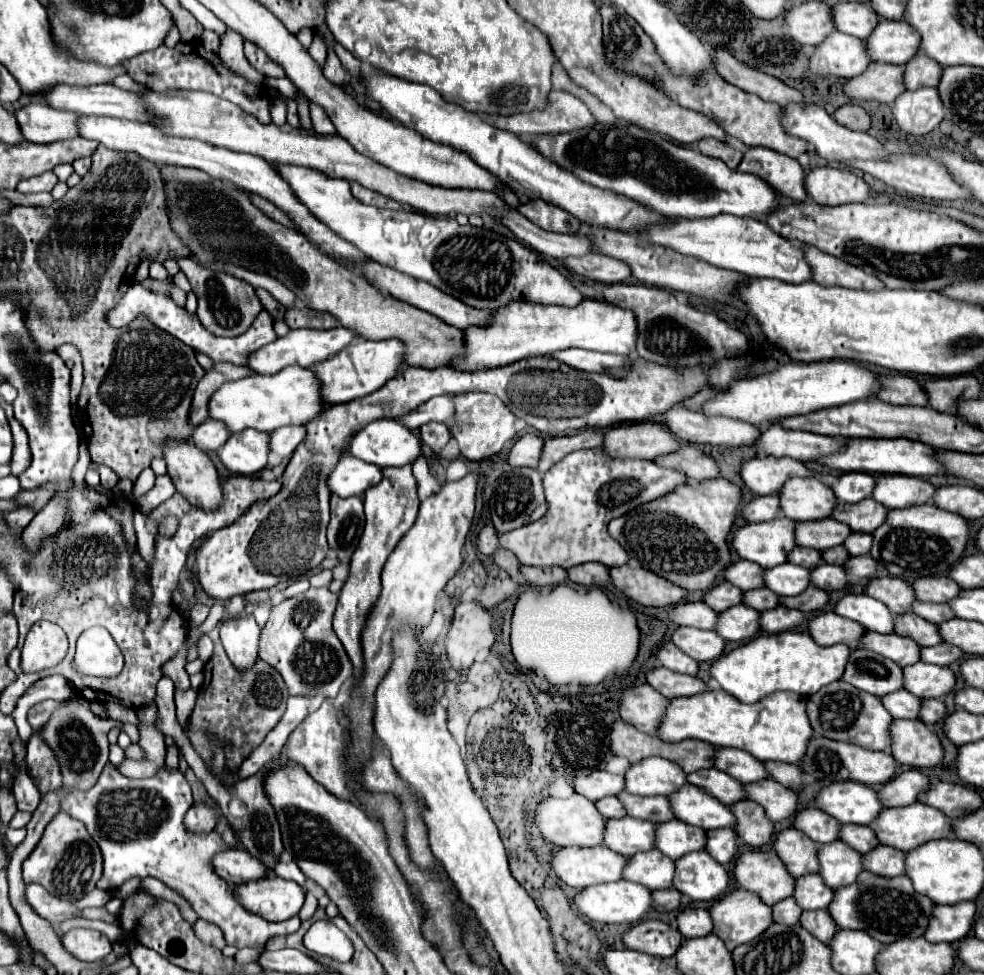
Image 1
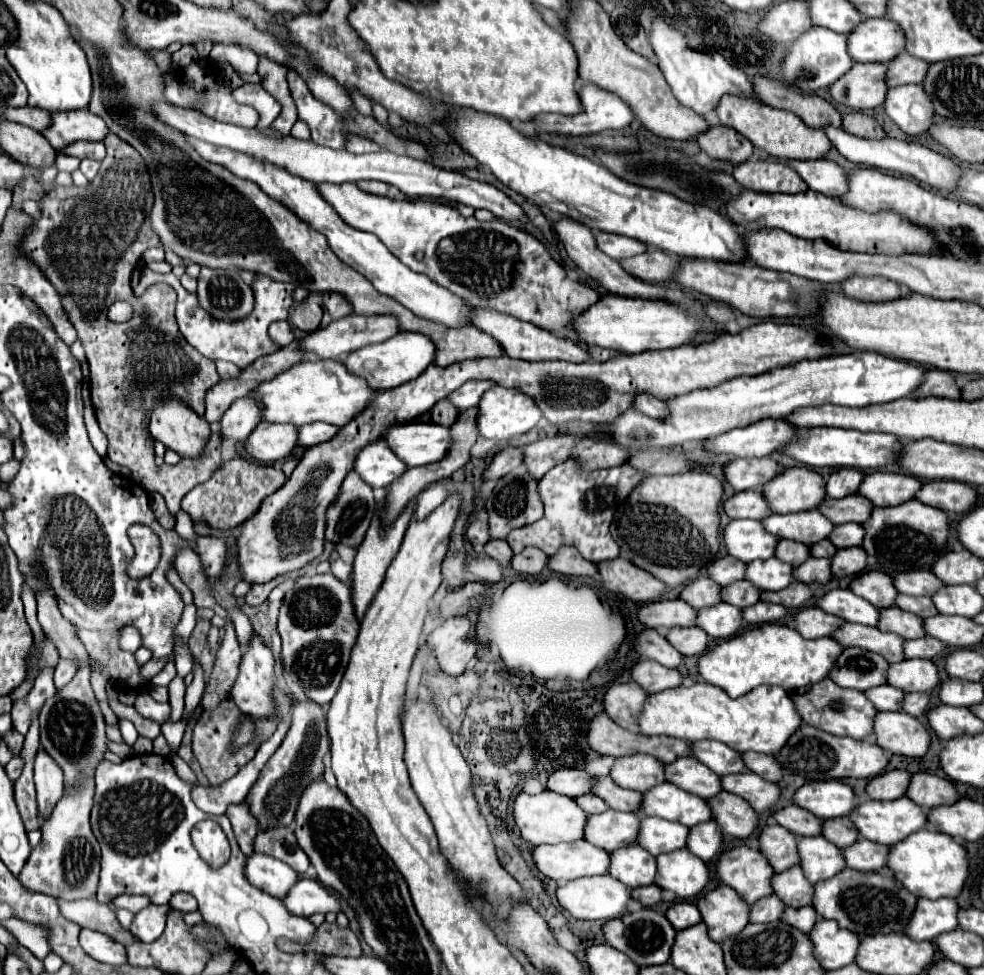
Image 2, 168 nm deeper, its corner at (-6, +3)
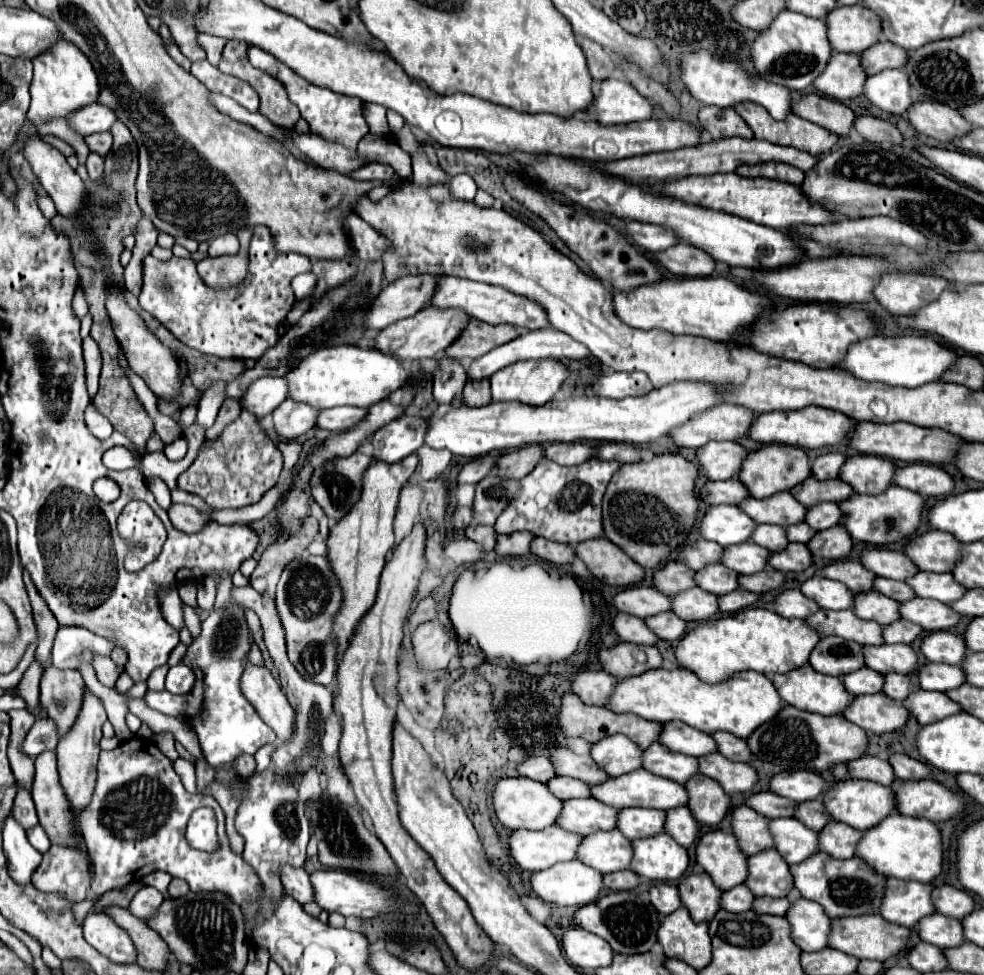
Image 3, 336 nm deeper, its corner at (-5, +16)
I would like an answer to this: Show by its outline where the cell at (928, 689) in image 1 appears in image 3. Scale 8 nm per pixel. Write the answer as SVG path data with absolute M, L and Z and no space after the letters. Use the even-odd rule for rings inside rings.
M910 644L866 646L866 666L880 674L912 674L918 670L918 654Z

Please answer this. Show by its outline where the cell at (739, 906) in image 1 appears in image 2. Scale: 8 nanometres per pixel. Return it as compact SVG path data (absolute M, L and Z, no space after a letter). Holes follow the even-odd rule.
M727 885L703 893L695 905L715 943L737 935L749 923L749 905Z

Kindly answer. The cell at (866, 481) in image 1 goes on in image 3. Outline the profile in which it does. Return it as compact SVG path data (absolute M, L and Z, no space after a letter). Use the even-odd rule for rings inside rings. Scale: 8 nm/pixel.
M832 452L832 454L824 454L824 456L818 456L814 460L814 476L818 480L832 480L832 478L838 478L840 476L840 468L844 466L846 462L846 454L840 454L840 452Z

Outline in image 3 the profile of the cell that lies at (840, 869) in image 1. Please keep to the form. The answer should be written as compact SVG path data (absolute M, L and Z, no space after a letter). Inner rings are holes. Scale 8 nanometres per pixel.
M796 818L772 820L770 832L774 836L776 850L782 852L788 864L800 864L802 860L814 856L820 850L818 832Z

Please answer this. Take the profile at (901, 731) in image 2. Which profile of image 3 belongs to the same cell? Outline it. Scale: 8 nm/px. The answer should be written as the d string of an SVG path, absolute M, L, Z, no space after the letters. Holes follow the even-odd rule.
M866 694L856 696L854 704L850 704L842 716L866 732L888 734L902 730L908 724L910 712L886 694Z

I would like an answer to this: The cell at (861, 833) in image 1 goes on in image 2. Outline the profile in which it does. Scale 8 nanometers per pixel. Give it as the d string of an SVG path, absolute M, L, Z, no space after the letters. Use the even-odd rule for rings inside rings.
M837 817L837 819L827 819L823 821L823 833L827 837L827 841L831 841L837 847L845 847L851 845L853 841L857 841L859 833L857 829L853 829L855 825L851 821L847 821L847 817Z

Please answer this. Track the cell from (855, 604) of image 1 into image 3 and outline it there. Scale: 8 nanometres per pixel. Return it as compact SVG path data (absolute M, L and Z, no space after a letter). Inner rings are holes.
M814 576L806 580L800 586L802 594L810 596L812 600L818 600L822 608L826 610L844 610L844 608L854 608L854 598L856 594L850 592L850 588L842 582L824 578L824 576Z

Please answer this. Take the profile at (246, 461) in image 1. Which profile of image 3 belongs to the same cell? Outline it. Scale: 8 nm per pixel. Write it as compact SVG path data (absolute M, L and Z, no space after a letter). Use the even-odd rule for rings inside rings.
M284 400L272 412L274 432L282 438L298 438L314 428L314 416L318 416L316 408L308 404L294 404L292 400Z

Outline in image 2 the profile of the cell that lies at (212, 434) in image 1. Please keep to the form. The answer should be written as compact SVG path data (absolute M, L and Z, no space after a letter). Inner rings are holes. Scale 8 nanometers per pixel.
M243 397L225 411L221 419L221 433L225 439L245 441L261 419L263 417L259 417L259 403L251 401L251 397Z

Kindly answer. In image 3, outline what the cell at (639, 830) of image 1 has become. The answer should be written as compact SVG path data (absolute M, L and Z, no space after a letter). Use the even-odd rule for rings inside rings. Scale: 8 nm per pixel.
M580 798L566 800L566 808L562 810L562 820L558 826L578 832L580 836L588 836L600 830L614 830L618 822L618 808L612 808L596 798Z

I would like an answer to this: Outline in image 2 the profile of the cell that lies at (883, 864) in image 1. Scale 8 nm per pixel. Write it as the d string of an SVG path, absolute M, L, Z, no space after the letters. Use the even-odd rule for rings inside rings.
M857 839L853 845L843 849L843 859L847 861L849 869L857 871L877 871L885 867L889 847L879 845L867 839Z

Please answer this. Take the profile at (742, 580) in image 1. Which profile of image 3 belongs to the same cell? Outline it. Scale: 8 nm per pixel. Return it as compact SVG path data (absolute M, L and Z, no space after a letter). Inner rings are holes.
M698 540L698 542L692 542L688 546L684 546L684 550L680 552L682 560L694 568L694 570L702 570L706 568L708 564L714 564L714 562L720 562L722 558L722 552L724 548L714 544L714 542L708 542L708 540Z

